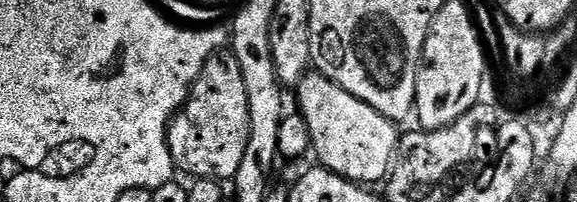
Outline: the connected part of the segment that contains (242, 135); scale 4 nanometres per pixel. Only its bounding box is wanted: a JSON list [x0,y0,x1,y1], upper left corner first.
[167,47,250,180]

